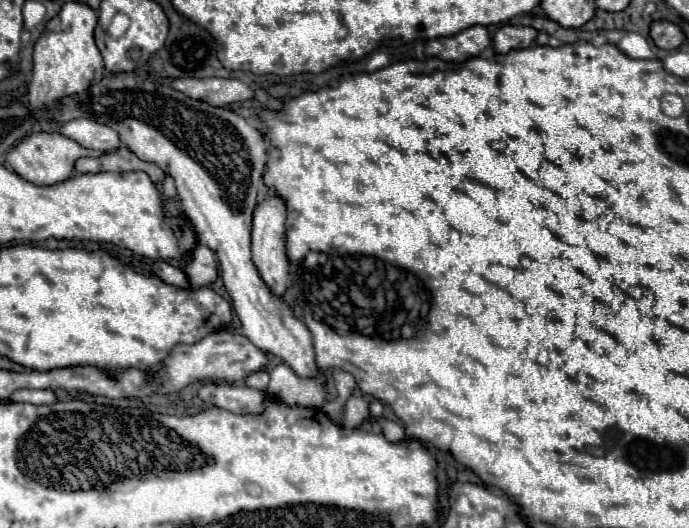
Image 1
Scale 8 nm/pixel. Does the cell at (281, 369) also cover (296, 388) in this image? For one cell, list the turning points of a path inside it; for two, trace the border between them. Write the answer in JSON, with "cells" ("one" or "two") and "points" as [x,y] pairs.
{"cells":"one","points":[[287,380]]}

